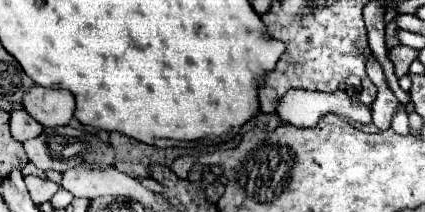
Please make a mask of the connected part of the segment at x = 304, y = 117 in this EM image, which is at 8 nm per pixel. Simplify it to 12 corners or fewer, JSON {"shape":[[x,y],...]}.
{"shape":[[289,88],[277,116],[293,126],[317,126],[325,114],[371,122],[369,106],[347,92]]}

